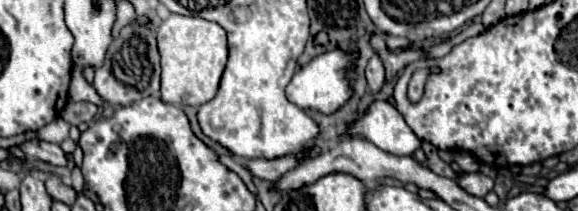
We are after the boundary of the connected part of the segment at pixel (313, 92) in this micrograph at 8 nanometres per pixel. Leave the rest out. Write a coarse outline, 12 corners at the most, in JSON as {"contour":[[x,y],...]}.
{"contour":[[352,54],[316,56],[286,86],[302,110],[332,114],[352,96]]}

